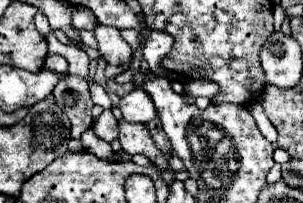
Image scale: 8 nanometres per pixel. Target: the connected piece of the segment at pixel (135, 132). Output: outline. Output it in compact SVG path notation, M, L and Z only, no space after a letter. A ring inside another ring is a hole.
M119 121L119 143L125 153L129 155L145 155L157 169L169 169L169 163L165 155L155 147L149 129L141 123L129 123L129 121Z

